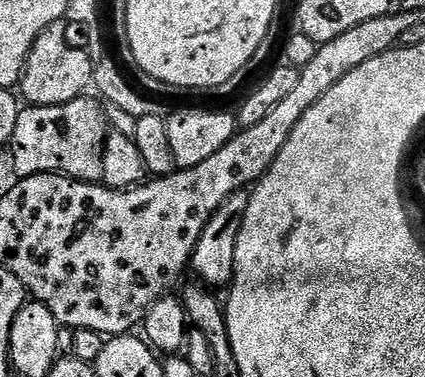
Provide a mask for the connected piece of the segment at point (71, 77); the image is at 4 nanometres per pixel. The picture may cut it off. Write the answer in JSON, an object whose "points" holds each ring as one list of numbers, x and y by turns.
{"points":[[65,20,52,23,36,39,26,60,26,67,20,78,20,90,32,105,63,105,75,101,91,88,94,80,94,67,85,48,77,49,66,38,68,25]]}

